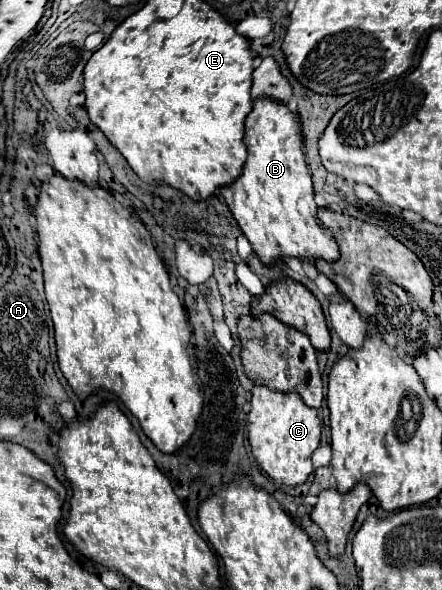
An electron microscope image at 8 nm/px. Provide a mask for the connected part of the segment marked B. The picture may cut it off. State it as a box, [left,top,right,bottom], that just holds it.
[222,98,340,266]

